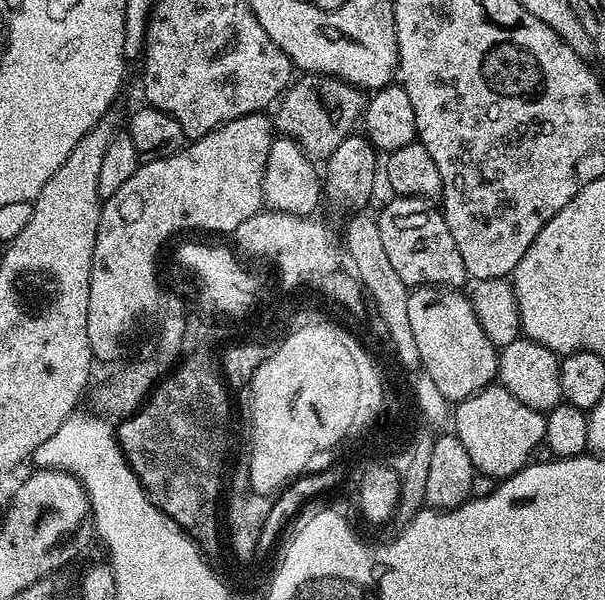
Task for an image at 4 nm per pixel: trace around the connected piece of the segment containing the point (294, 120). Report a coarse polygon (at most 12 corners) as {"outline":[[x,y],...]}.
{"outline":[[309,72],[278,99],[272,125],[311,160],[355,133],[367,99]]}

